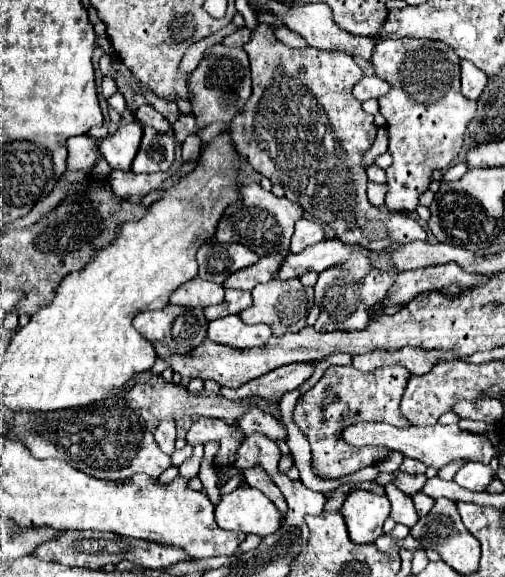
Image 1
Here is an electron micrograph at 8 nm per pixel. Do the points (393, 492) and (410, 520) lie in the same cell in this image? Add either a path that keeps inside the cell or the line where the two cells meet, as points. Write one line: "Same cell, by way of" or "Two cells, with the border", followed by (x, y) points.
Same cell, by way of (399, 507)

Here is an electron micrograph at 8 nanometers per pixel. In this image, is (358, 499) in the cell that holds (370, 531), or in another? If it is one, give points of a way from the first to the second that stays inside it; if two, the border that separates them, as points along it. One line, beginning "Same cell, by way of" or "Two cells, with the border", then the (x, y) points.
Same cell, by way of (369, 514)

